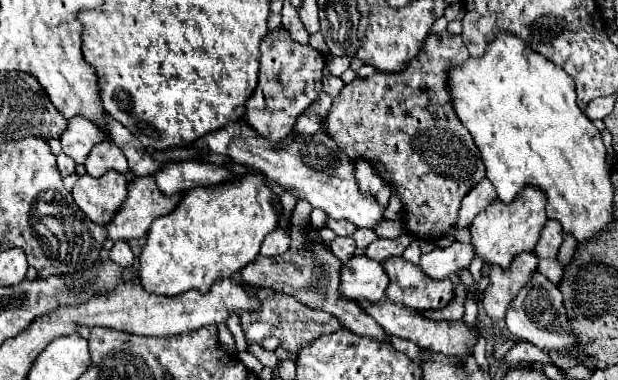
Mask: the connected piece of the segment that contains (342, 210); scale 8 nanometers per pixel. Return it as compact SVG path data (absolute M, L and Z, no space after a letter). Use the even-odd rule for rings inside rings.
M232 122L208 136L202 136L196 146L226 154L238 164L260 170L268 180L274 180L286 192L308 200L314 208L322 208L330 218L348 220L356 228L370 230L374 230L384 220L384 206L378 204L372 194L362 194L358 188L356 162L350 160L350 156L346 156L346 152L342 152L326 134L296 138L288 148L276 150L274 144L256 134L250 124Z

